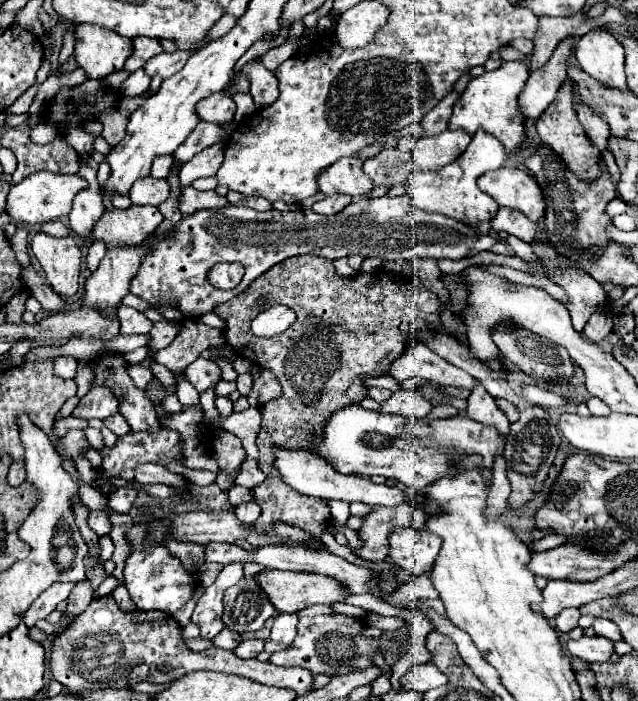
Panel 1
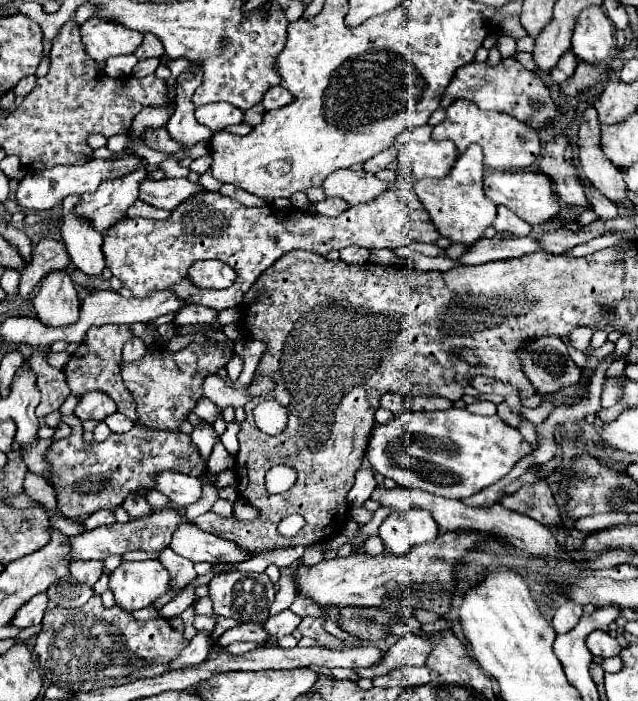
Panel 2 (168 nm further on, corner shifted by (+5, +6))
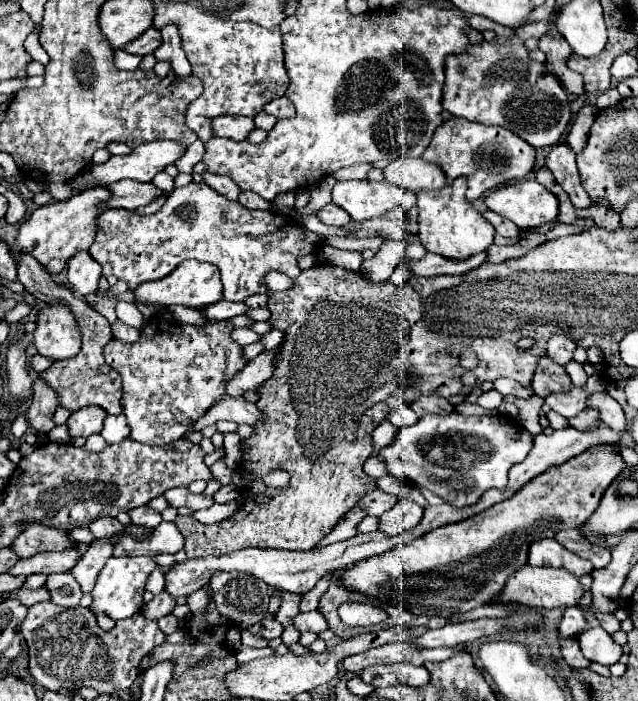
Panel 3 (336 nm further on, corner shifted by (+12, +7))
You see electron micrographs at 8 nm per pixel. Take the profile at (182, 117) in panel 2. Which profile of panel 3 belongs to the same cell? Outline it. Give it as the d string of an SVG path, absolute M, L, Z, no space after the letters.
M164 25L160 29L162 33L162 45L156 49L156 59L168 59L172 63L172 71L178 75L178 79L192 75L192 67L188 65L186 53L180 43L178 27L176 25Z

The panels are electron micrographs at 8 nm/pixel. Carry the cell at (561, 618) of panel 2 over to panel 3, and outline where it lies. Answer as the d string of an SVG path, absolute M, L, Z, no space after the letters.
M572 607L564 611L564 617L560 621L560 635L562 637L576 637L580 631L586 629L586 621L580 607Z

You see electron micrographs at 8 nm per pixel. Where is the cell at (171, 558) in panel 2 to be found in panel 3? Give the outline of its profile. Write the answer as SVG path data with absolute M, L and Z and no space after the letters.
M160 593L160 595L156 595L150 603L146 603L144 605L144 609L142 609L142 615L146 617L146 619L150 619L150 621L158 621L160 617L164 617L164 615L168 615L168 613L172 613L172 609L174 609L174 597L168 597L168 593Z

